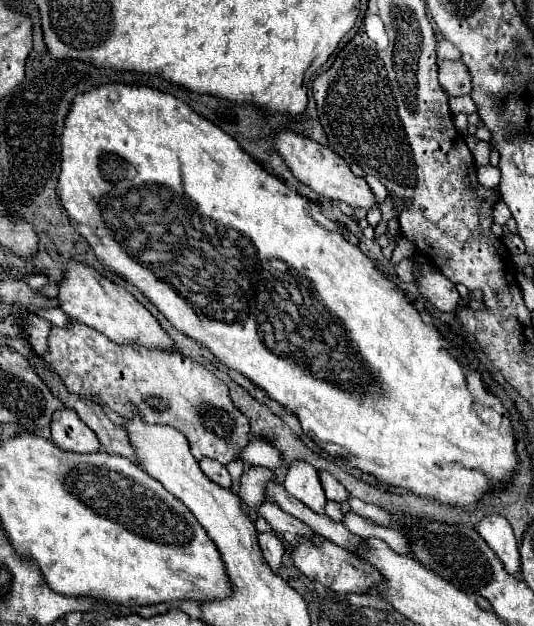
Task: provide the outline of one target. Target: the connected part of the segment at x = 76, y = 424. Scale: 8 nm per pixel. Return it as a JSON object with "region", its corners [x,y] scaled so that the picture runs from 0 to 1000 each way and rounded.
{"region":[[[114,653],[96,669],[96,701],[107,714],[140,724],[185,720],[182,695],[144,666],[137,653]]]}

